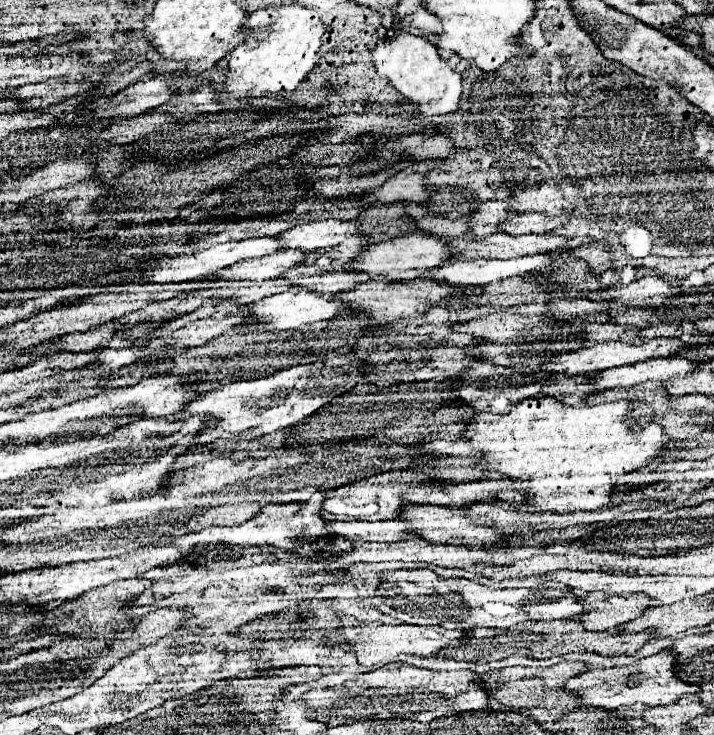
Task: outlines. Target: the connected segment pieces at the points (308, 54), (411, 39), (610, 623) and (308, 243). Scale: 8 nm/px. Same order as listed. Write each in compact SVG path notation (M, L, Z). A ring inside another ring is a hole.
M295 2L281 4L277 12L277 22L271 26L267 40L259 42L255 48L249 48L243 42L229 54L227 88L231 90L233 98L295 90L305 80L305 76L317 66L321 38L327 32L327 26L321 22L319 14L313 14L311 8Z
M393 28L393 36L383 38L379 42L379 48L375 48L373 62L379 76L387 78L395 86L395 90L401 92L401 100L417 104L417 112L433 116L447 114L459 108L459 98L463 92L461 74L455 72L447 64L447 60L439 56L437 46L425 36L413 36L405 32L405 28Z
M643 592L631 596L605 598L605 630L613 632L617 626L635 620L647 610L647 606L651 606L651 598Z
M317 220L307 224L297 224L287 232L279 234L285 240L285 248L301 248L301 250L319 250L329 248L333 244L343 242L343 238L357 236L359 222L357 220Z

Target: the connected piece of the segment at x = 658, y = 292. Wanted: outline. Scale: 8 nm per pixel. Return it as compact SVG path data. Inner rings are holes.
M650 275L635 280L629 286L611 286L611 288L605 288L605 290L599 292L601 294L599 298L621 300L628 307L657 308L660 305L661 298L665 298L672 291L673 286L667 284L664 277Z

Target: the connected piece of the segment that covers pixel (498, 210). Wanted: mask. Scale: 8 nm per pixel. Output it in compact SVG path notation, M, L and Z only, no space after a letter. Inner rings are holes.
M491 200L491 202L483 202L469 218L471 222L471 232L475 236L487 236L491 232L495 232L497 224L507 220L507 216L511 214L517 214L513 210L507 208L509 202L507 200Z

